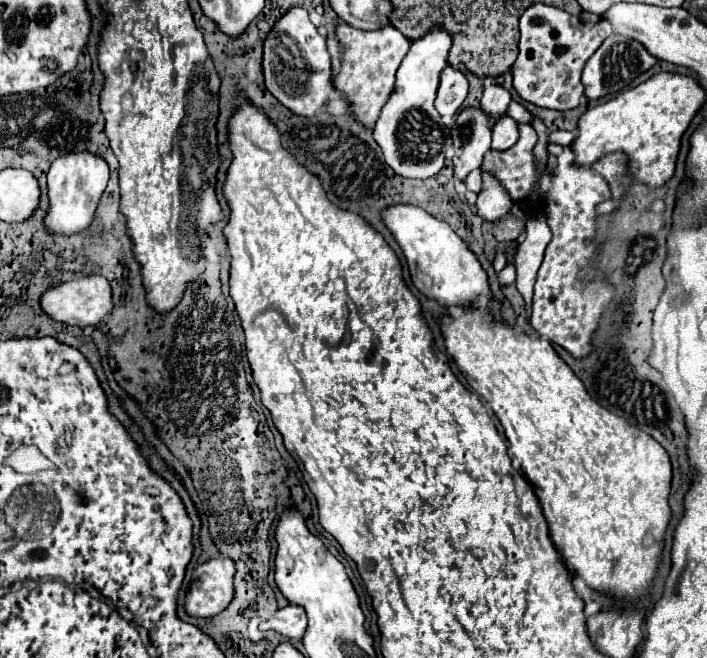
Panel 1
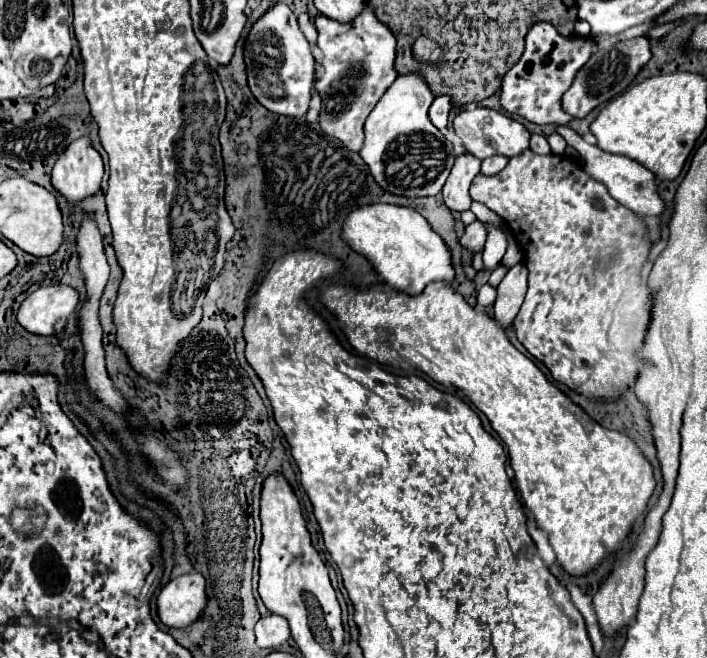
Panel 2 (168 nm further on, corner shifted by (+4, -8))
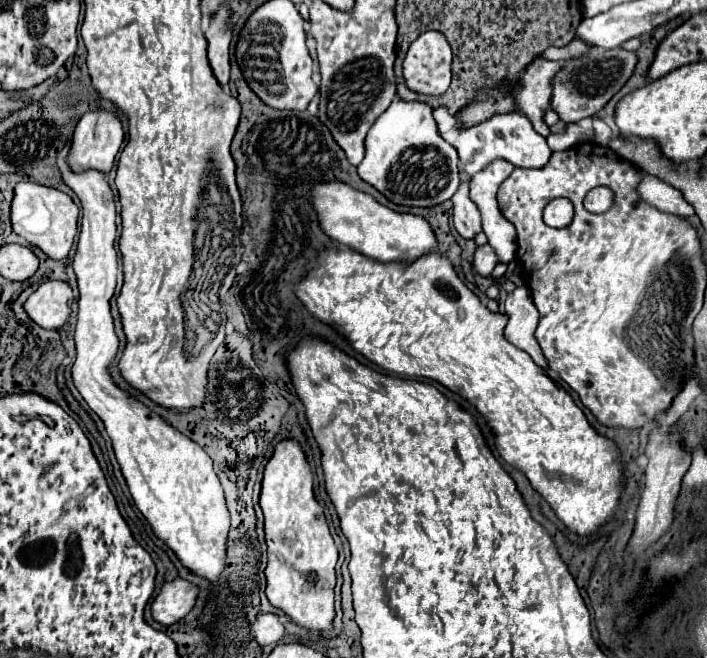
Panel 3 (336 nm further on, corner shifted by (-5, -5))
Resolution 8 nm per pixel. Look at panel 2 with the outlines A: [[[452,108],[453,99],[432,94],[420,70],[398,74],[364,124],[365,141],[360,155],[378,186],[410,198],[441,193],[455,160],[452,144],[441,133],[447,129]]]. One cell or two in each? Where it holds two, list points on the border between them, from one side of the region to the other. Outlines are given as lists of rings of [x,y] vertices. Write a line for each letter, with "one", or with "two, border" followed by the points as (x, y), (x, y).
A: two, border (435, 96), (429, 107), (428, 115), (429, 120), (440, 132)

